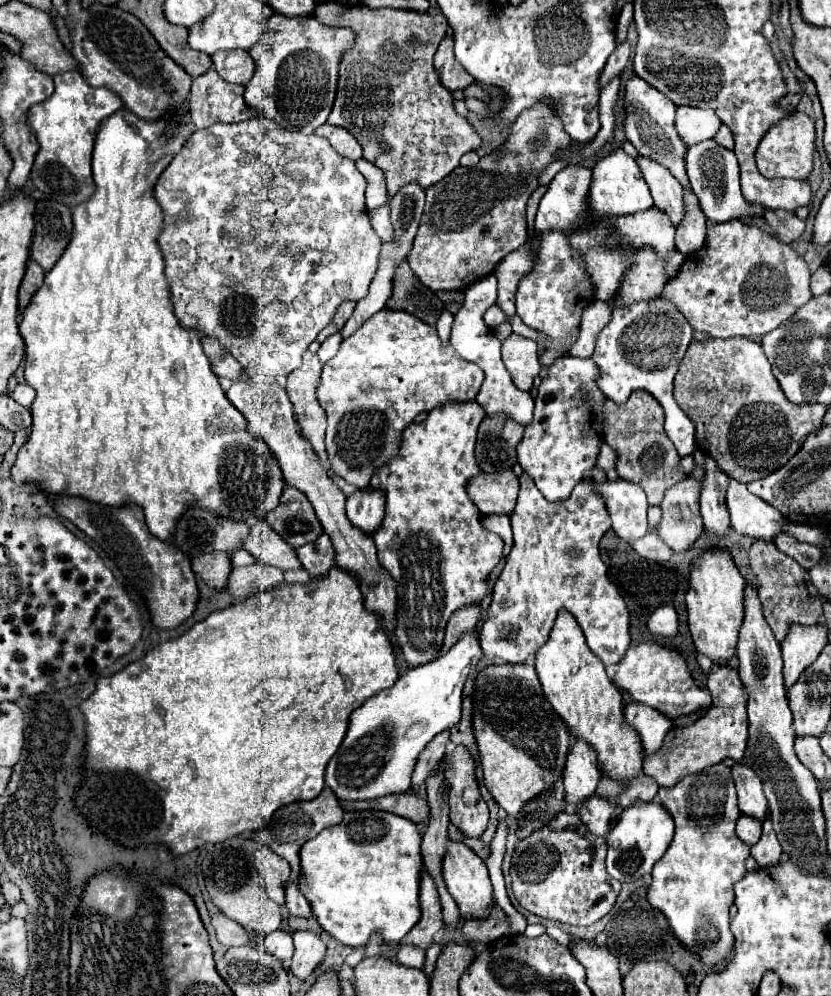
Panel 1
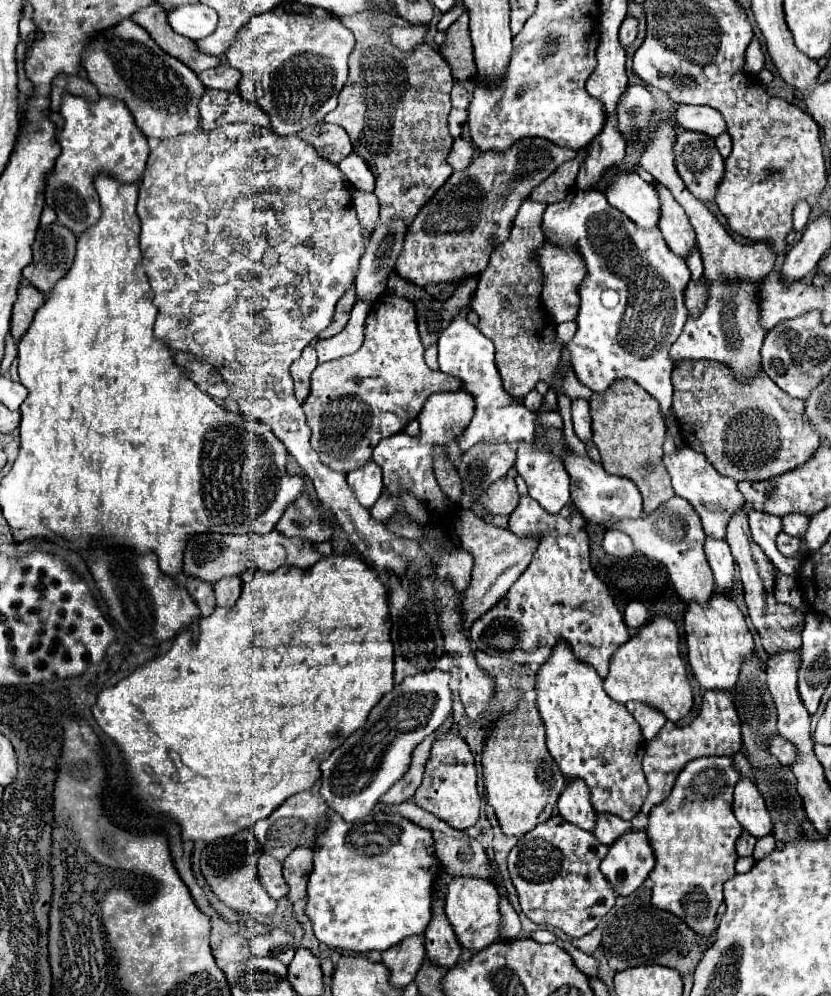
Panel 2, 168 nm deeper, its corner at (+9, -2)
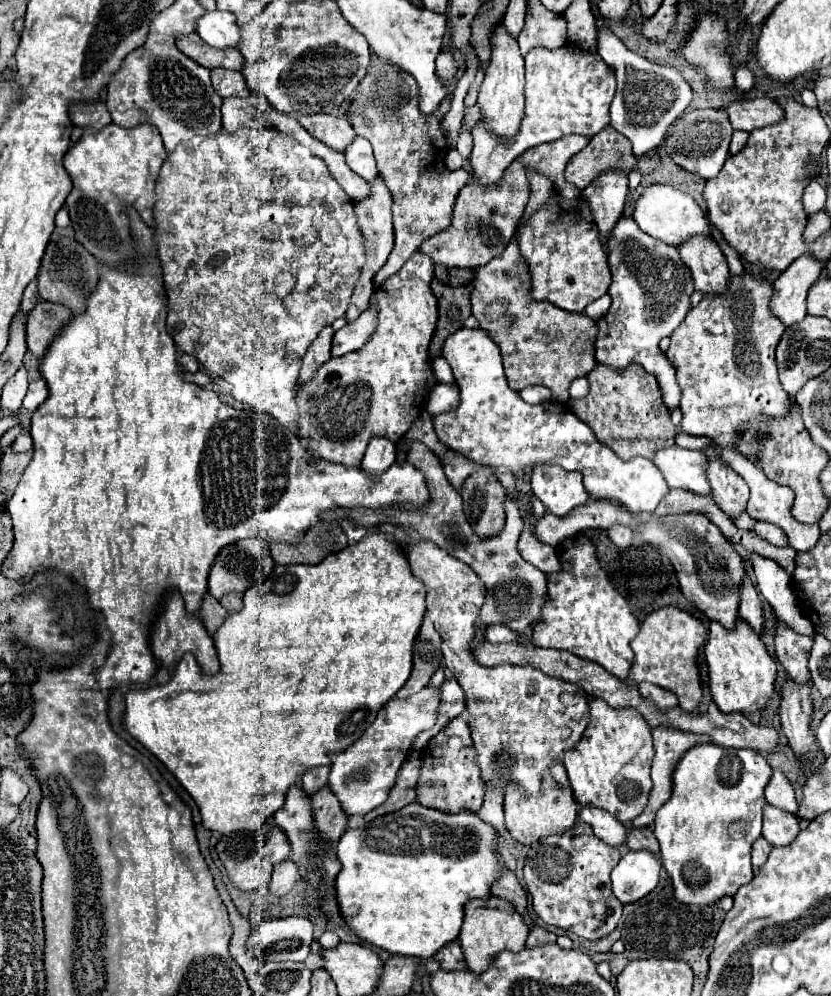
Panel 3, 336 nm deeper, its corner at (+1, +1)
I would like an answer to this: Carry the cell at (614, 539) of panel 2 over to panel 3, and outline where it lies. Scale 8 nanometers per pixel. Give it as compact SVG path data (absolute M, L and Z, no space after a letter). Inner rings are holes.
M617 524L617 526L611 526L607 532L609 532L609 538L611 538L611 542L613 542L615 546L619 546L619 548L629 548L629 546L631 546L633 532L631 532L627 526Z

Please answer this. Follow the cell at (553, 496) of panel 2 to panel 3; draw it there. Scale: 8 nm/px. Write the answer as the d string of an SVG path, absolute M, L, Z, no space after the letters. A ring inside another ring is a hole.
M537 464L531 472L531 488L533 494L545 504L547 512L555 516L565 516L589 498L583 488L581 474L567 472L561 466Z

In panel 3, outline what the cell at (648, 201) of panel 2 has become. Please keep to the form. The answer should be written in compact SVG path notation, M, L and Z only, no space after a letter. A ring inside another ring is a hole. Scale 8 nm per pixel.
M669 184L647 186L645 192L639 196L639 200L633 206L633 220L649 236L663 240L667 244L673 244L673 246L679 246L683 240L687 240L693 234L707 234L709 236L707 212L701 210L689 194L685 194L679 188L669 186Z

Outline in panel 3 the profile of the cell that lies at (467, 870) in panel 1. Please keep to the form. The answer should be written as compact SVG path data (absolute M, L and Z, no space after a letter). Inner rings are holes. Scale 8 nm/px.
M489 896L489 898L473 898L465 904L465 920L461 926L461 934L459 934L459 944L463 948L465 960L469 970L473 968L473 972L481 974L481 970L485 970L485 966L489 966L491 958L501 952L501 950L513 950L519 952L525 948L525 940L527 940L527 924L523 922L521 914L517 914L517 910L513 908L513 904L505 898L499 896Z

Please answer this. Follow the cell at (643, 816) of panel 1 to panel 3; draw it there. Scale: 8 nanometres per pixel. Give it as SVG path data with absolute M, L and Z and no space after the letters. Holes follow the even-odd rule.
M629 850L611 872L613 894L623 902L635 902L649 894L659 882L661 862L649 850Z

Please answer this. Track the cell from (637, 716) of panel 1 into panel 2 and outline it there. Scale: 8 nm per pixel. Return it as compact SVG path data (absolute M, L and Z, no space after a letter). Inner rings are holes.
M629 701L629 703L625 703L625 707L629 709L629 713L641 725L643 737L647 741L653 739L659 733L659 729L665 725L665 721L667 721L665 715L659 709L653 709L651 705L645 705L645 703L639 703L639 701Z

